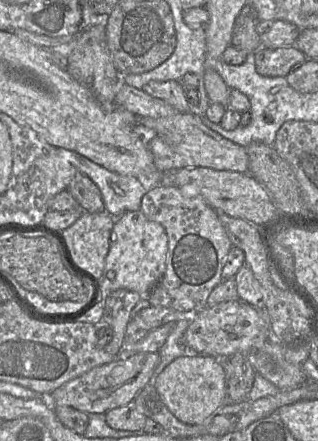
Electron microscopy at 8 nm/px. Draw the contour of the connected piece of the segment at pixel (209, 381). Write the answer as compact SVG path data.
M186 352L169 363L153 384L170 412L186 424L203 424L227 401L227 384L222 360Z

